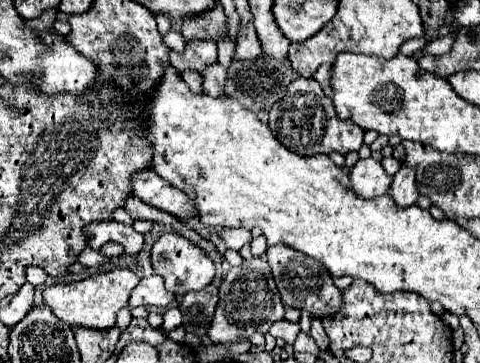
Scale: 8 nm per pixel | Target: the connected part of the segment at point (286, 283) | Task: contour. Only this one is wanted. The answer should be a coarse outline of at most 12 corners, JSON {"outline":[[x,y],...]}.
{"outline":[[282,243],[266,257],[284,307],[316,319],[342,307],[320,261]]}

